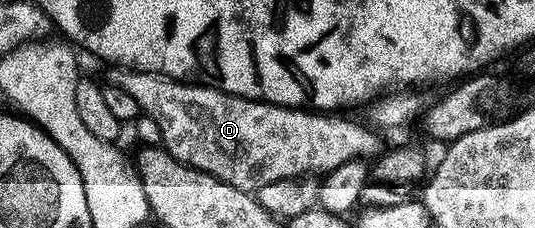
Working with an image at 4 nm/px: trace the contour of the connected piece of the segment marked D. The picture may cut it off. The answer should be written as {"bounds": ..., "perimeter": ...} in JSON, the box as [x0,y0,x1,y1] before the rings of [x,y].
{"bounds":[109,67,382,191],"perimeter":[[[114,67],[109,70],[109,80],[124,87],[145,116],[156,119],[160,127],[161,144],[181,164],[215,176],[232,187],[256,191],[264,183],[276,183],[289,177],[305,178],[307,175],[327,175],[341,164],[356,159],[374,159],[379,156],[382,141],[373,128],[358,121],[341,121],[341,116],[327,115],[322,111],[286,109],[283,105],[270,105],[267,101],[249,101],[216,89],[212,85],[176,81],[161,73],[139,73],[137,69]]]}

